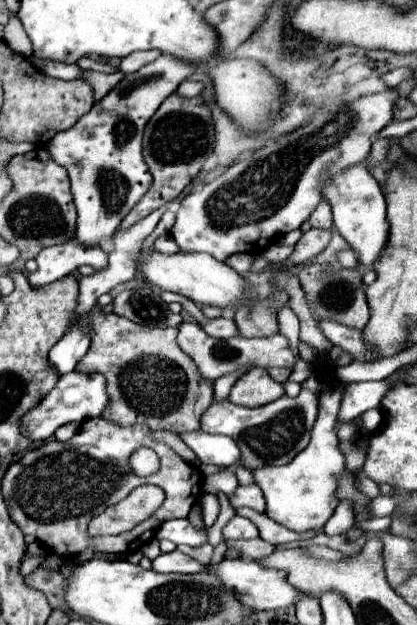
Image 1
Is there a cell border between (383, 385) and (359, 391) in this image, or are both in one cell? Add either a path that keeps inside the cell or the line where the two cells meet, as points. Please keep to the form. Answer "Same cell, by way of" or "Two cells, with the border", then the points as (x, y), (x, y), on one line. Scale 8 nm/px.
Same cell, by way of (371, 388)

